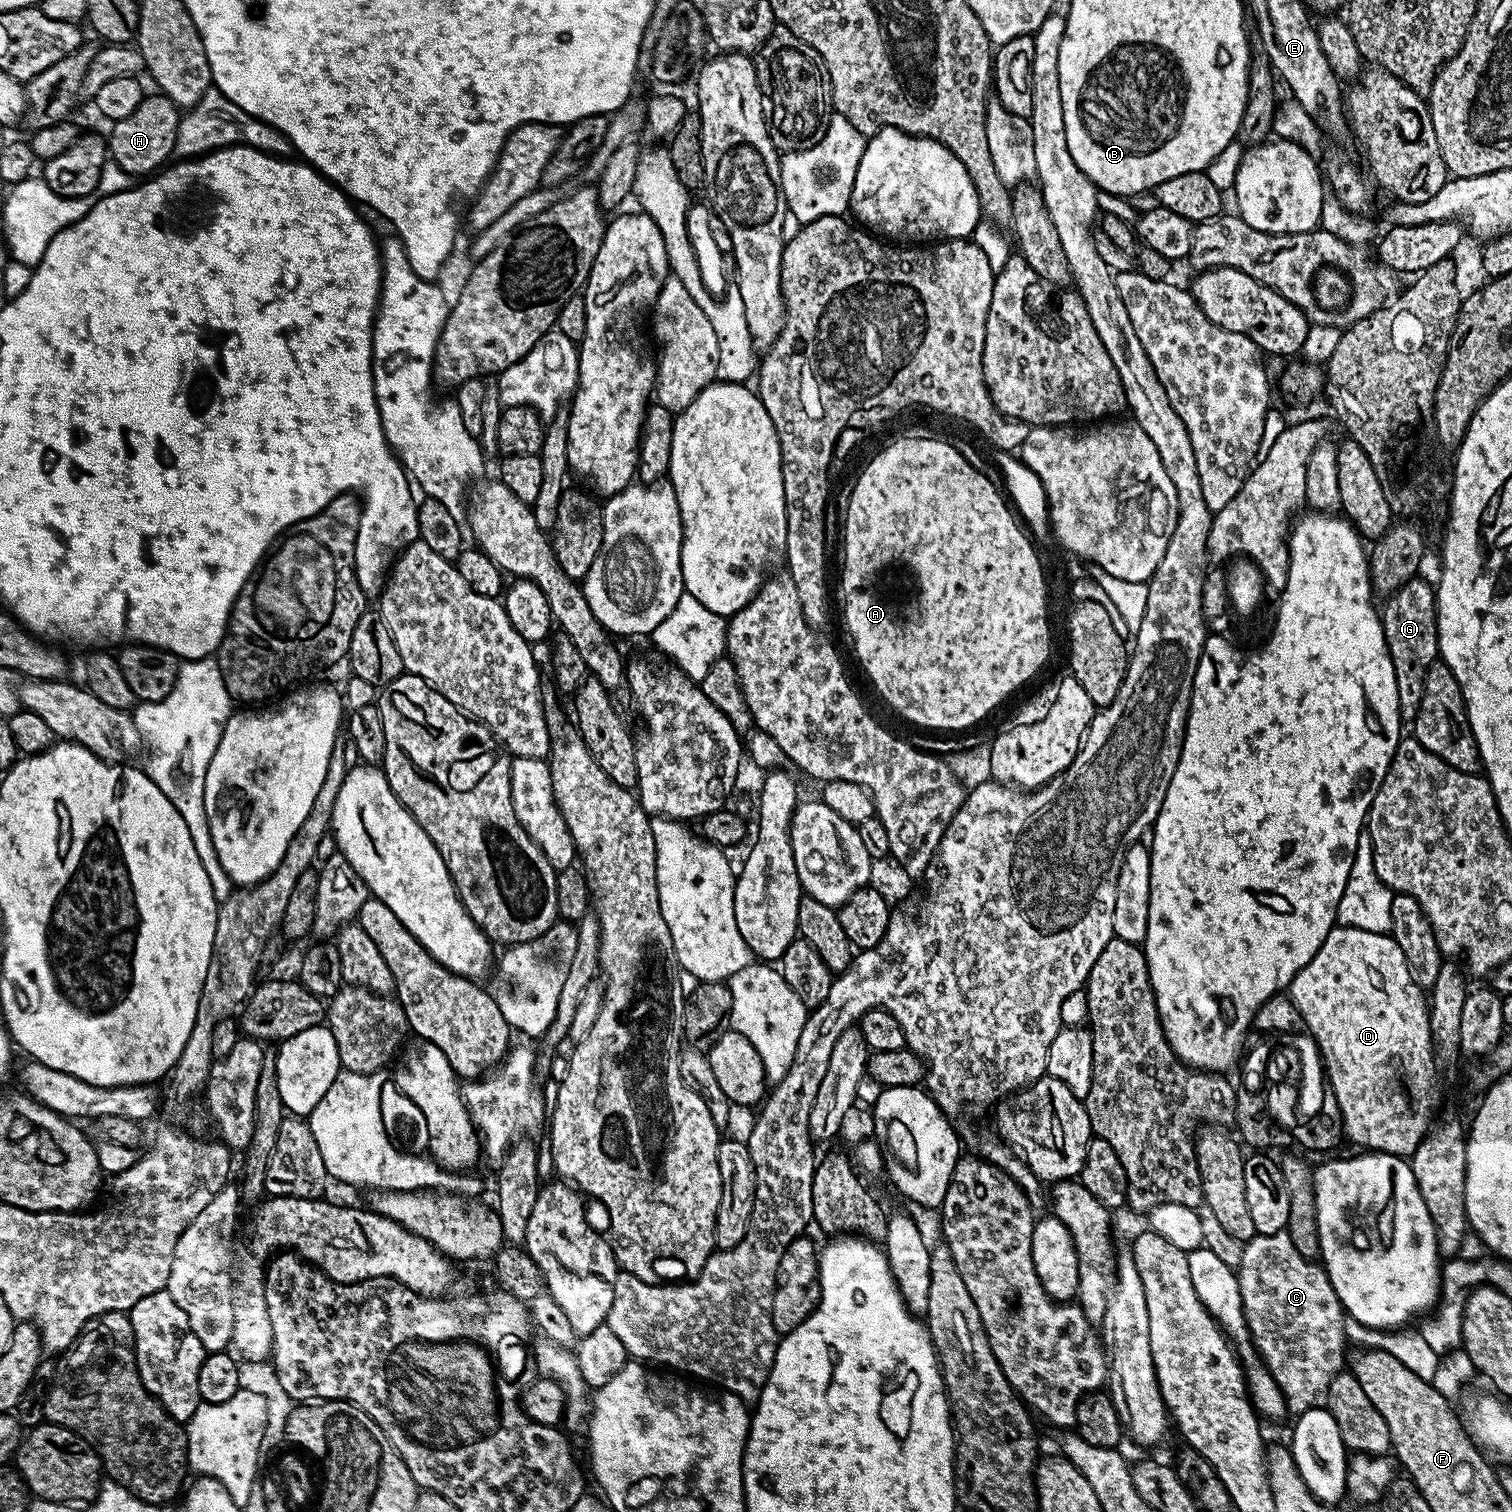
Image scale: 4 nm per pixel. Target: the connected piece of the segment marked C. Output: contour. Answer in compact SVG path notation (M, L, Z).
M1287 1230L1278 1234L1256 1235L1254 1239L1247 1241L1242 1262L1235 1271L1238 1286L1241 1287L1242 1310L1245 1312L1252 1344L1277 1383L1278 1390L1284 1395L1287 1411L1299 1414L1321 1407L1330 1390L1330 1382L1346 1364L1346 1313L1340 1305L1338 1294L1334 1294L1334 1286L1327 1272L1316 1260L1302 1258L1302 1254L1294 1250L1294 1242L1290 1242Z

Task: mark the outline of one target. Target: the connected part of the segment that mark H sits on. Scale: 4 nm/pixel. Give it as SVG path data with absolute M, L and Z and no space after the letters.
M163 94L155 95L145 95L138 110L115 121L111 125L112 133L106 136L111 163L122 166L122 170L126 170L132 178L144 178L163 169L169 163L168 155L171 157L176 151L181 109Z

